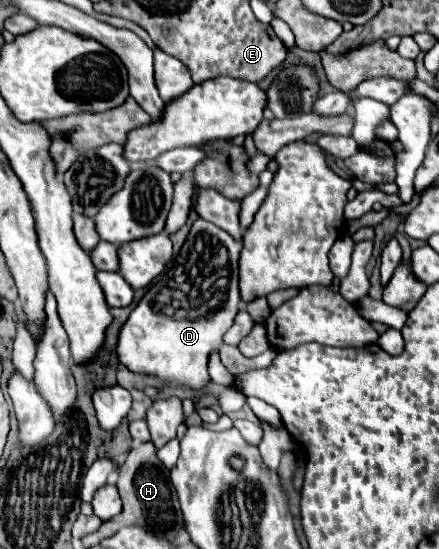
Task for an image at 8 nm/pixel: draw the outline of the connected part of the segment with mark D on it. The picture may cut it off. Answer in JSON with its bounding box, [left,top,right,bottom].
[117,218,241,390]

